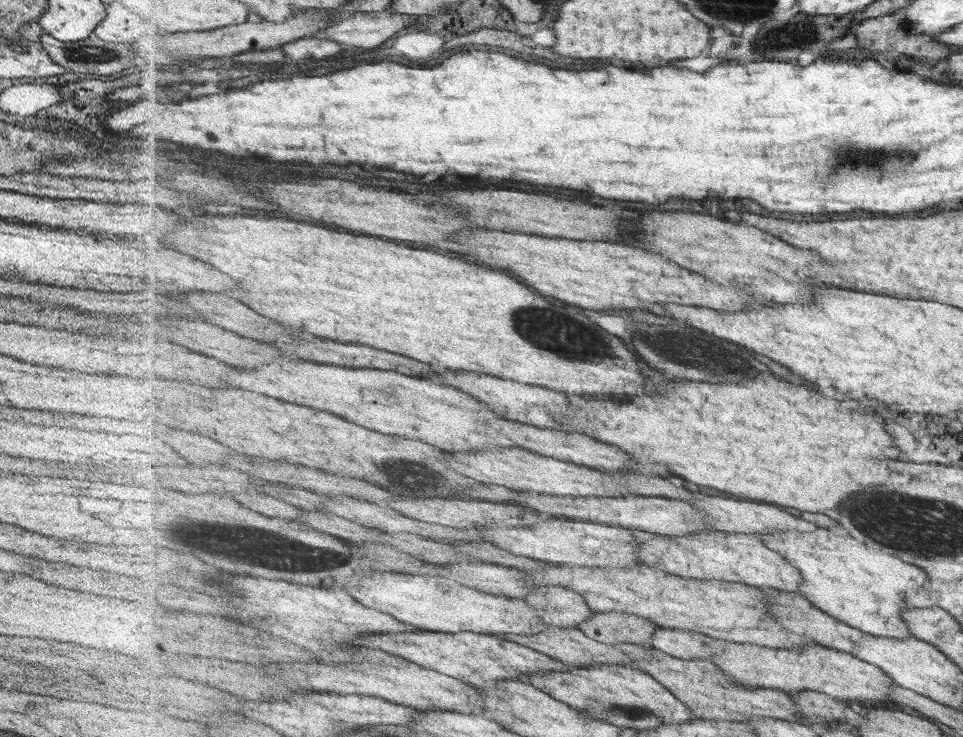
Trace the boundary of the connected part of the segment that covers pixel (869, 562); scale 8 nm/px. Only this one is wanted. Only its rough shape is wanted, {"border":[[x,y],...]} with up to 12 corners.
{"border":[[827,530],[761,536],[799,592],[855,629],[911,638],[919,566]]}

